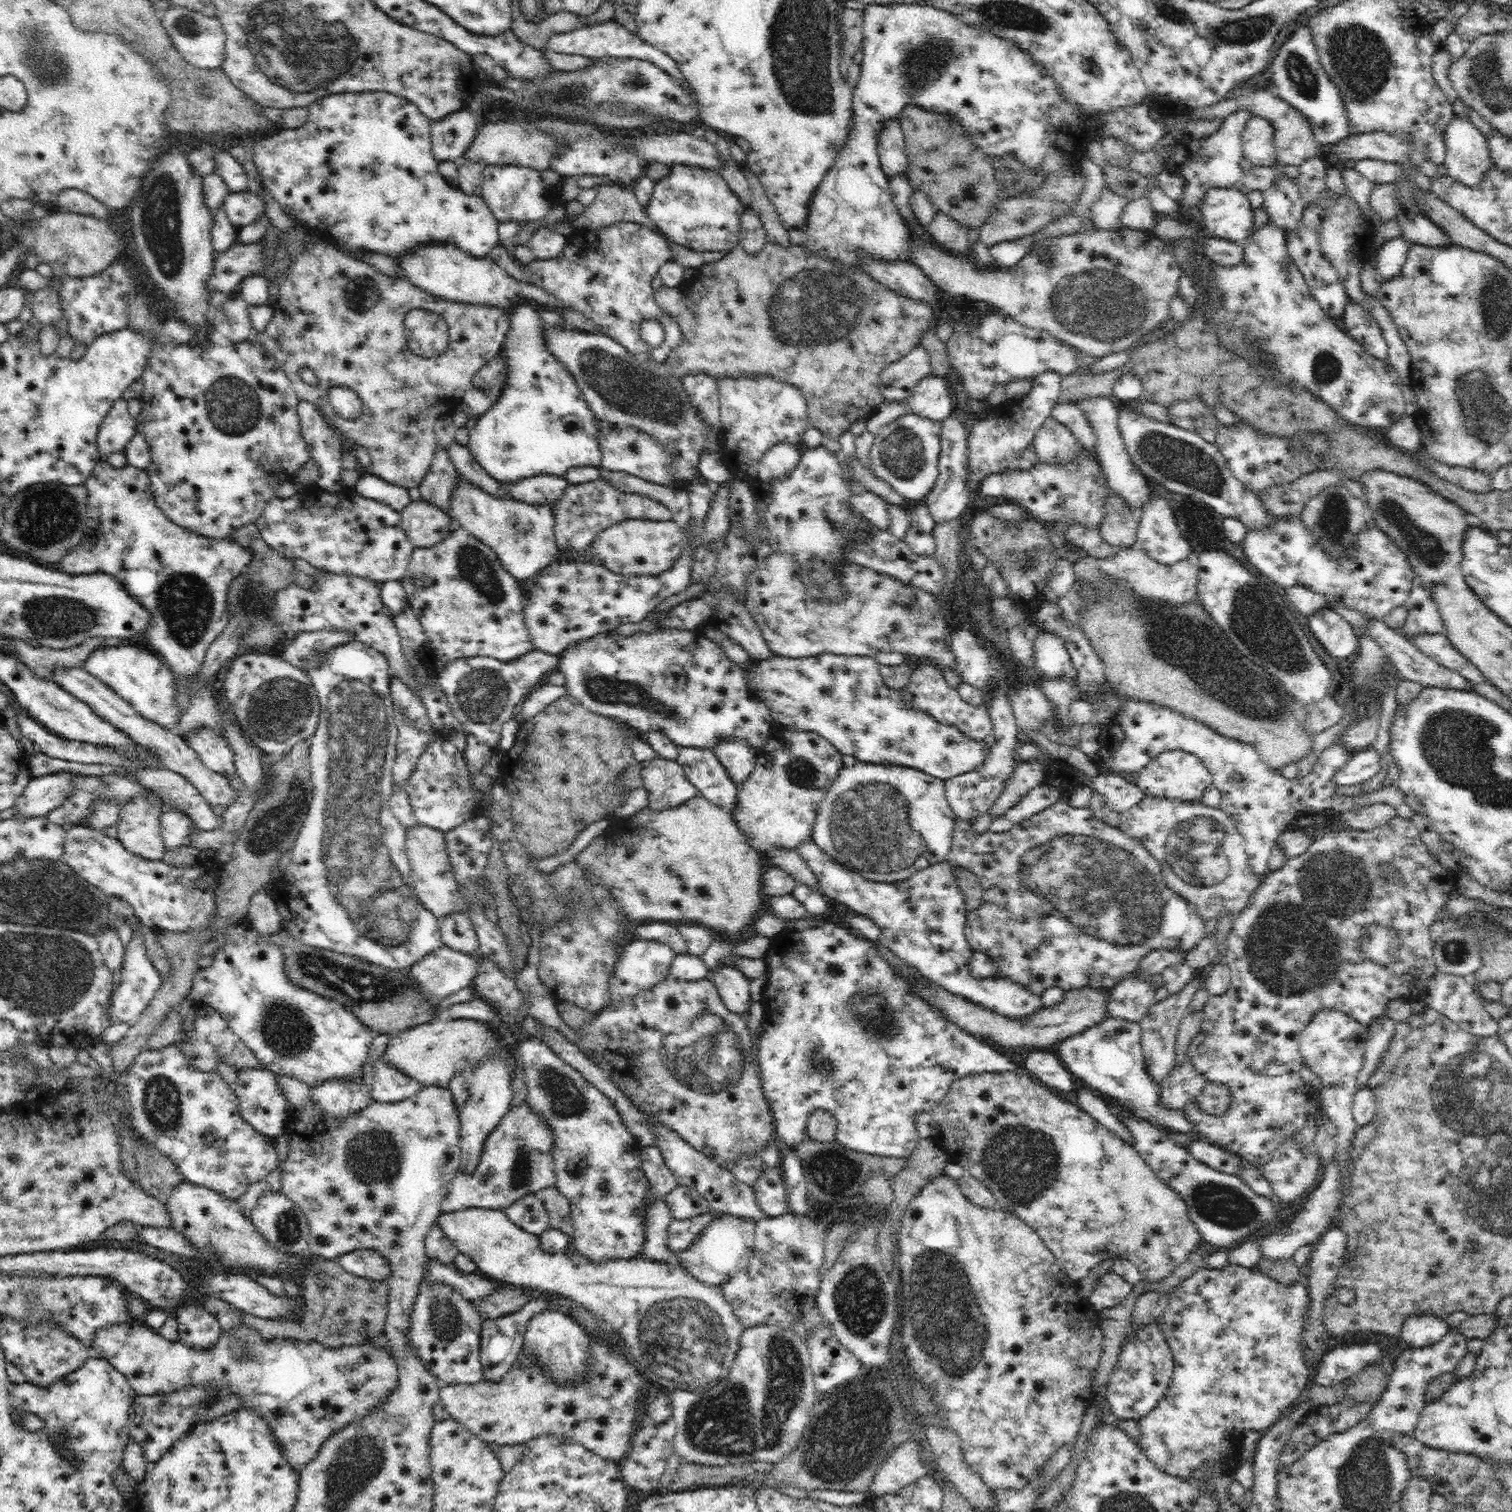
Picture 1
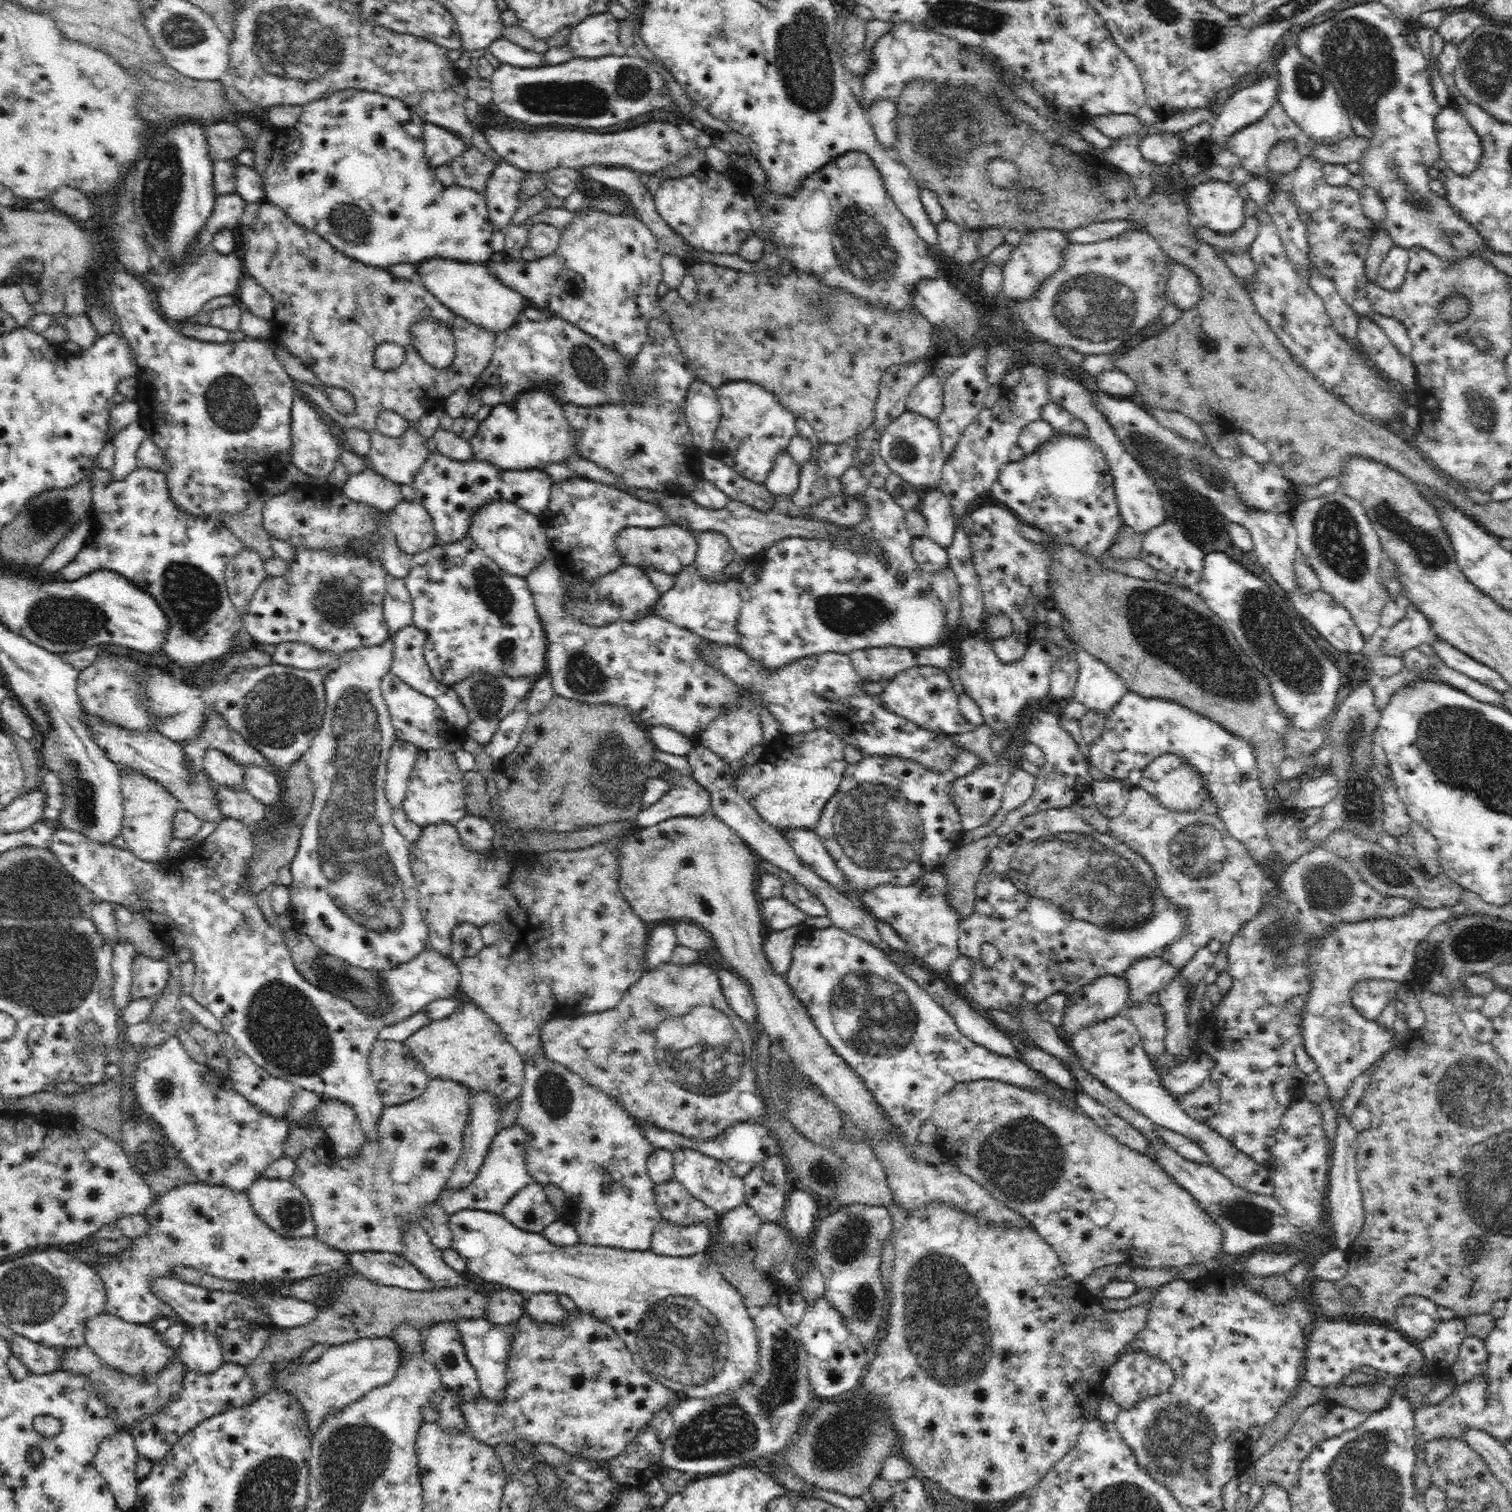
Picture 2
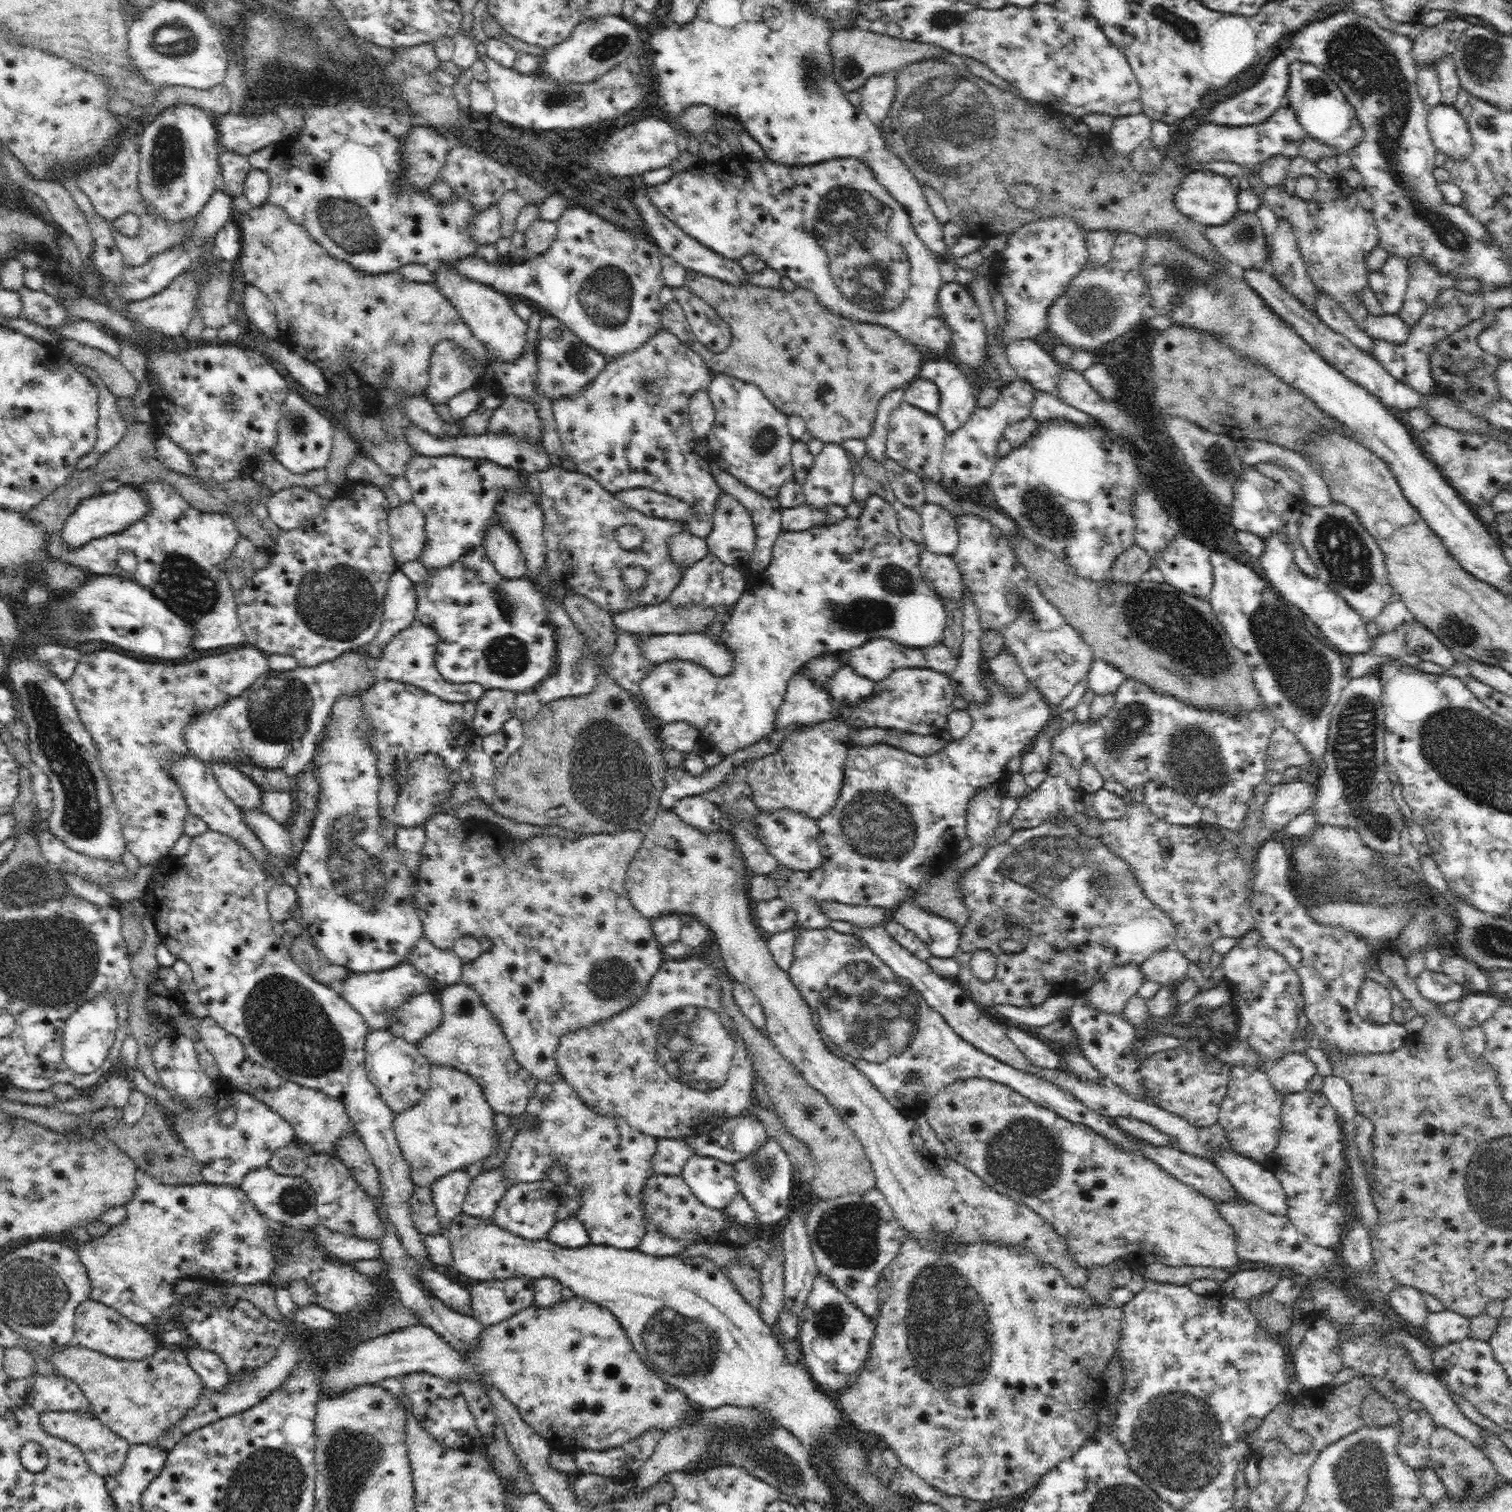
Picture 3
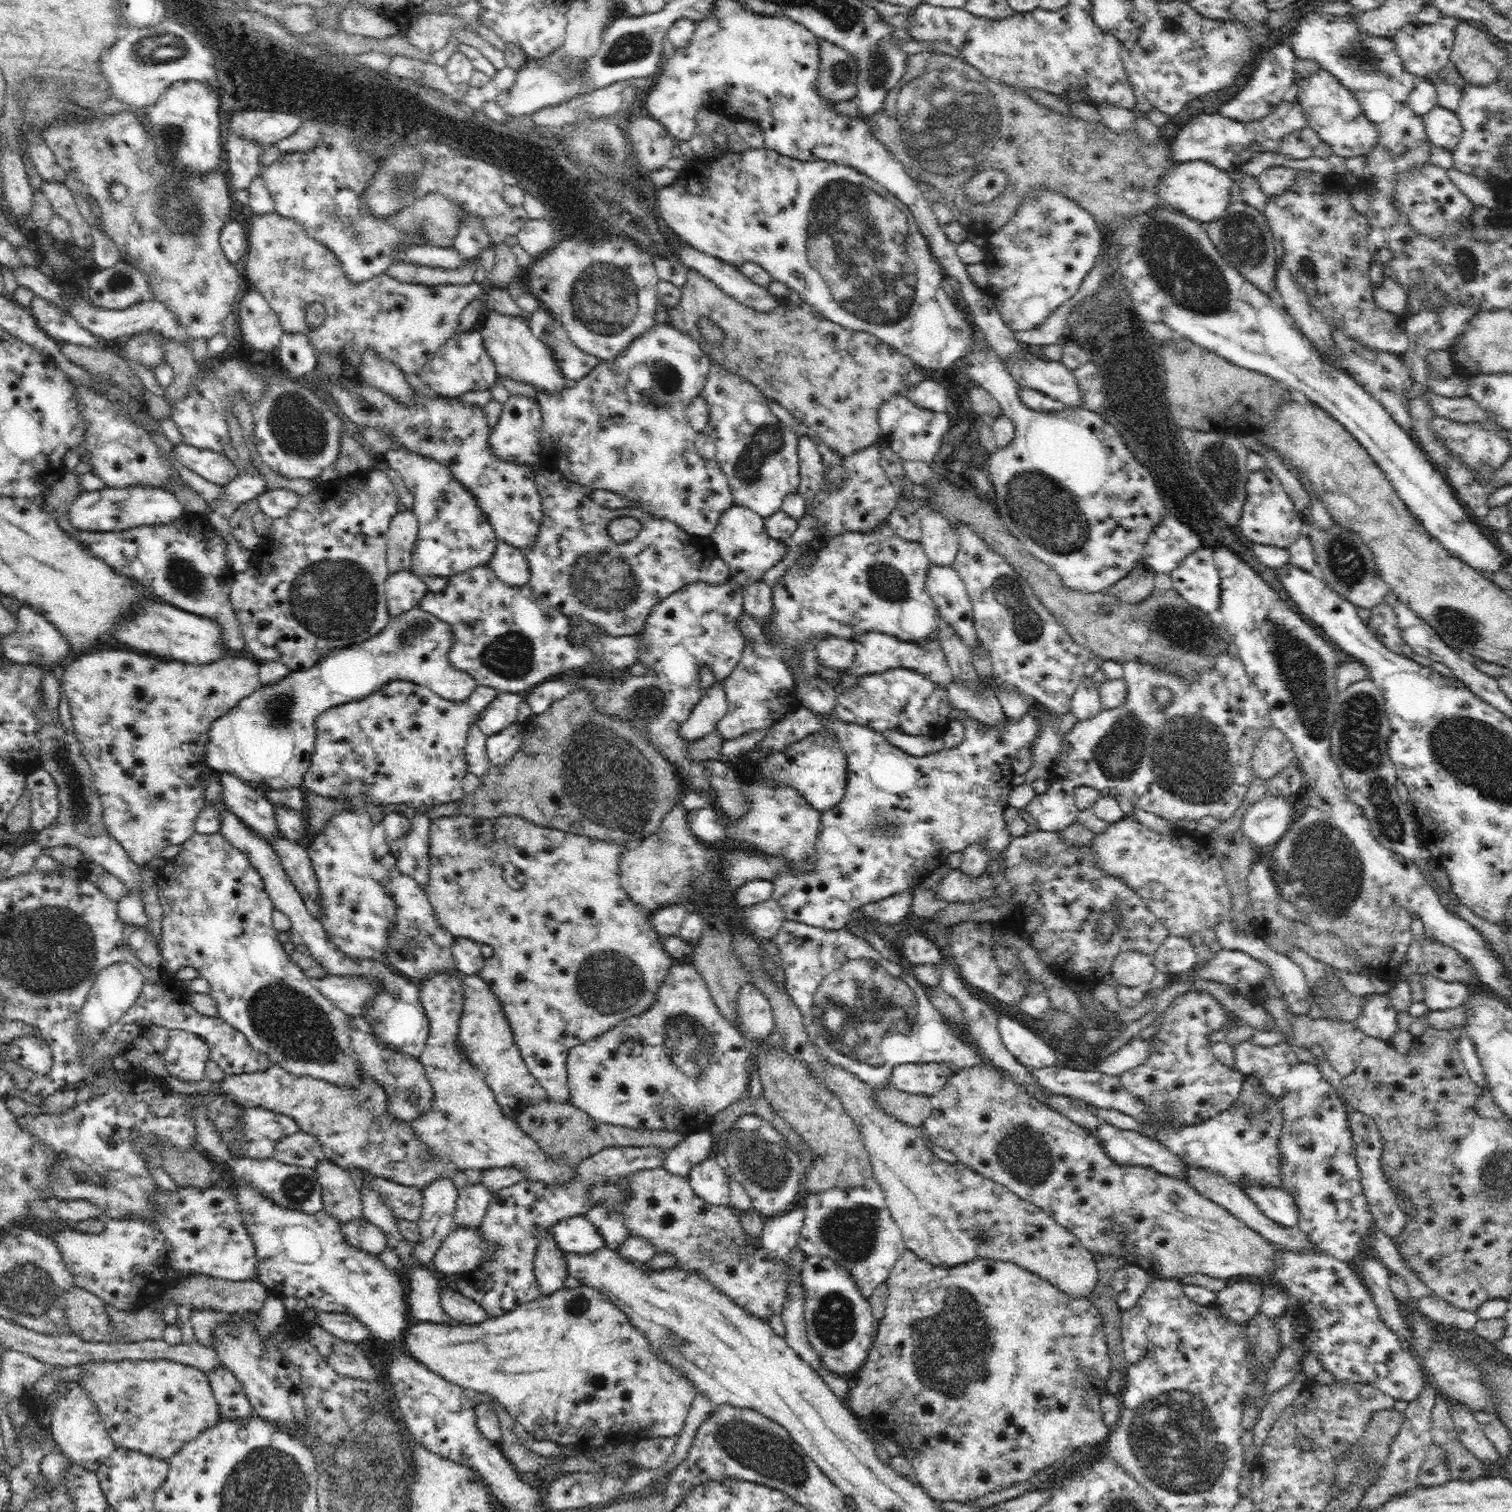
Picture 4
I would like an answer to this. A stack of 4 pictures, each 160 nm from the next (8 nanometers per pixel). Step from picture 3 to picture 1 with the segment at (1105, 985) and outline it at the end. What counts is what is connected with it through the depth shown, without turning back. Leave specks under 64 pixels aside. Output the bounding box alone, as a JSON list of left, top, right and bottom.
[908,981,1110,1048]

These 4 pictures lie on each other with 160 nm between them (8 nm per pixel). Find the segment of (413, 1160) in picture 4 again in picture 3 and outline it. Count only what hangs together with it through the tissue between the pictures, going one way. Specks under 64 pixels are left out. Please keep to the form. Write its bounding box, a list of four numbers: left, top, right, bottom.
[252,1081,355,1155]

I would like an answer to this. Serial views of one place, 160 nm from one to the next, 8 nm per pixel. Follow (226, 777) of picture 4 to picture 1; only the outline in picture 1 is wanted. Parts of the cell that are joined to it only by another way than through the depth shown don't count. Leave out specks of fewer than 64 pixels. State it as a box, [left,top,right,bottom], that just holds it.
[184,727,237,777]

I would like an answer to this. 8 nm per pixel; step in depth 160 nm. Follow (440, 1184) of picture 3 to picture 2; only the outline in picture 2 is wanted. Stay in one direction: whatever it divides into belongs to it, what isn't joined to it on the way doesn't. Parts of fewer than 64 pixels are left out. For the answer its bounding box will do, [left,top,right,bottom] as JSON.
[447,1090,502,1190]

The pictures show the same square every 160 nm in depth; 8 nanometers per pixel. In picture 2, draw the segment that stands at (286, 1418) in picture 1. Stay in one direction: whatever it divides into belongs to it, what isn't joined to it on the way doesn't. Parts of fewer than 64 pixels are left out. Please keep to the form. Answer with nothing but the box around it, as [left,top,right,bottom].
[85,1312,402,1434]

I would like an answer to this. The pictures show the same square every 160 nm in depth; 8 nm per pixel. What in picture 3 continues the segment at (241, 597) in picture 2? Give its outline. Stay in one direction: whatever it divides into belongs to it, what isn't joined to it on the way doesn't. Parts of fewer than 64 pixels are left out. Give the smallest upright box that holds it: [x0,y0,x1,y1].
[226,535,257,594]

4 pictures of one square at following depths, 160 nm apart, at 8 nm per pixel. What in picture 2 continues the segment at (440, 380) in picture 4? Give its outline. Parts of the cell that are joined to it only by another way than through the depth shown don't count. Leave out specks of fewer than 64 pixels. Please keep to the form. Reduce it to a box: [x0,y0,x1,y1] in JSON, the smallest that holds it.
[411,319,455,368]

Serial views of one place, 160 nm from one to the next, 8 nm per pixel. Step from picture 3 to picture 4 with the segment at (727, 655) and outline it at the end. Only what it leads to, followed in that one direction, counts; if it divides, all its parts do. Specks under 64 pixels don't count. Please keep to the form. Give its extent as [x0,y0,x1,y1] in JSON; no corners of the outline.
[418,564,641,695]

